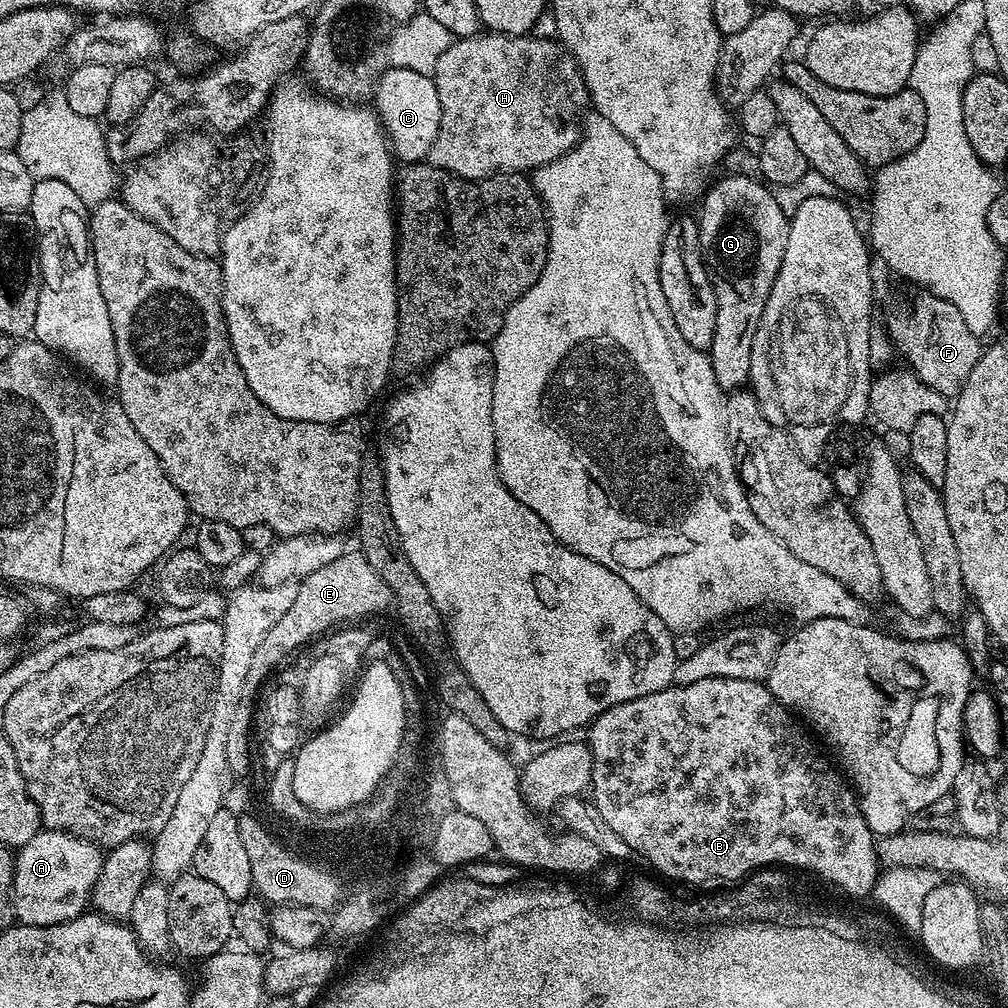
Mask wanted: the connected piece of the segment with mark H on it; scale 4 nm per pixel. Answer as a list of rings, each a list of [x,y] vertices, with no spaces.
[[[489,31],[462,36],[453,39],[450,50],[438,58],[434,79],[442,118],[438,138],[434,138],[426,160],[453,176],[483,180],[493,172],[524,174],[565,156],[581,138],[584,107],[587,109],[590,104],[588,88],[576,59],[555,39],[535,34],[506,36]]]

